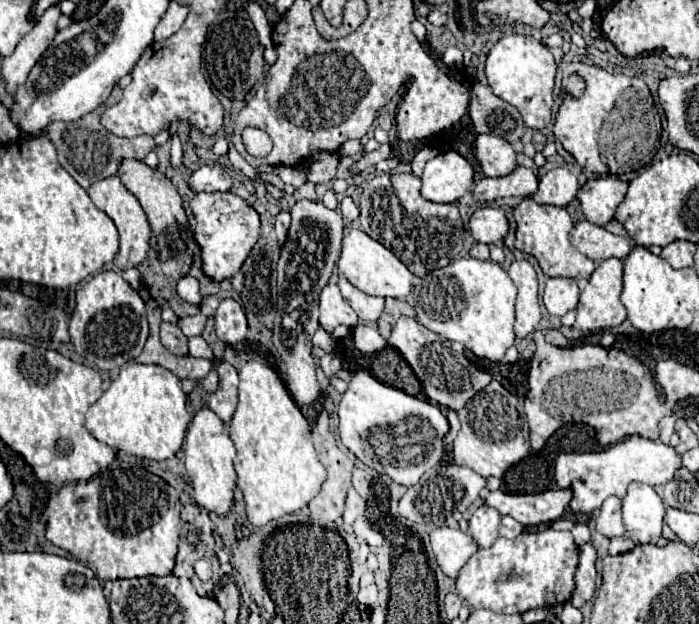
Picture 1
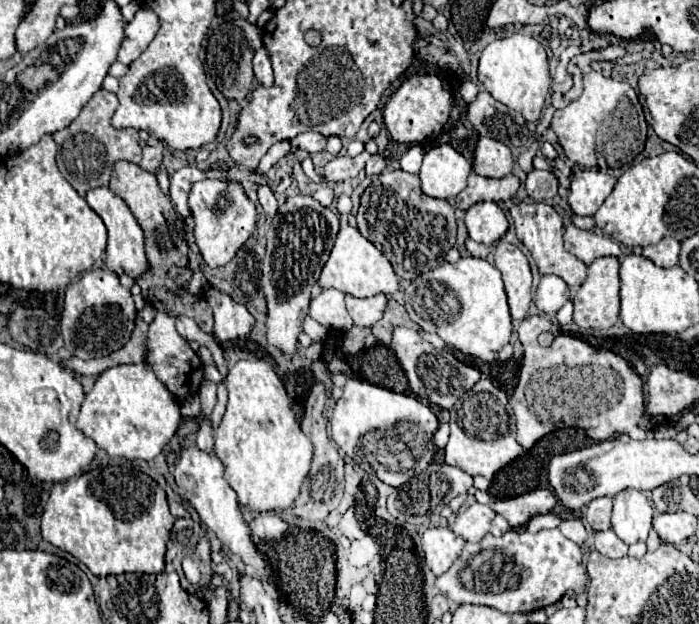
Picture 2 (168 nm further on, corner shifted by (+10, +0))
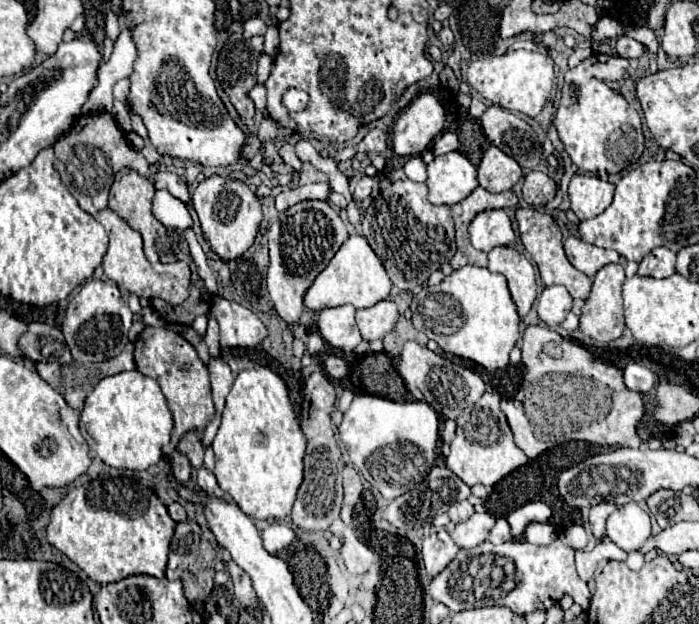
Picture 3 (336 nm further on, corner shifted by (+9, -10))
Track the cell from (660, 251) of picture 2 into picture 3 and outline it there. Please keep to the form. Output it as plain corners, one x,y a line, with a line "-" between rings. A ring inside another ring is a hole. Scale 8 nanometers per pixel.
658,247
642,259
642,263
638,267
638,275
664,279
664,277
670,277
676,273
674,263
676,263
676,253
670,251
668,247

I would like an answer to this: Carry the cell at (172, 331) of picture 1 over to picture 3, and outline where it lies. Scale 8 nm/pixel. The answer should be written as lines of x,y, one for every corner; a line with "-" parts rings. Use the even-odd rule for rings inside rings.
166,325
164,327
148,327
136,341
134,357
136,357
136,365
138,365
140,373
144,373
144,375
156,373
156,381
158,381
158,385
168,401
172,415
174,415
174,433
172,433
174,437
164,447
164,453
170,457
174,477
178,481
186,483
190,479
190,461
186,455
178,453
174,447
184,431
190,431
190,429
202,431
208,425
208,421
212,421
212,417
214,417
214,403
212,403
212,395
210,395
208,369
200,361
196,349
182,335
178,335
176,331
172,331

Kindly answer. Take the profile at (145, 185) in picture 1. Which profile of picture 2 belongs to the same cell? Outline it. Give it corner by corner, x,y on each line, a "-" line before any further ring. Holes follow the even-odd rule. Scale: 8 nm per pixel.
117,161
113,167
113,173
111,173
109,189
113,193
117,193
127,203
127,207
131,209
131,213
139,221
141,229
145,231
145,253
147,253
151,269
137,279
139,287
141,287
141,295
157,311
163,311
169,315
187,315
187,317
195,319
203,331
211,333
213,331
213,311
211,311
209,303
205,299
201,299
199,295
183,295
183,297
175,295
177,287
187,291
187,283
191,279
191,269
187,265
187,253
185,253
187,247
181,247
181,251
175,247
171,233
169,233
169,225
163,217
163,211
165,211
165,205
169,203
169,197
159,191
155,173
137,171
137,169
141,169
141,167
131,163
131,161
-
125,169
127,169
127,173
123,173

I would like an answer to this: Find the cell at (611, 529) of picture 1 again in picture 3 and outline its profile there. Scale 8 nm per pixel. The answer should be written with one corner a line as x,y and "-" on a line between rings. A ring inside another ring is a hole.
600,503
590,509
590,525
592,525
592,533
596,539
606,537
606,519
614,509
616,509
616,505
612,505
612,503

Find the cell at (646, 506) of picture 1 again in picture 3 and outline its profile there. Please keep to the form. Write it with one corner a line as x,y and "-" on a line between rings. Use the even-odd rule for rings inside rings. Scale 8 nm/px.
626,503
610,515
606,535
620,549
638,551
650,537
650,517
638,503

